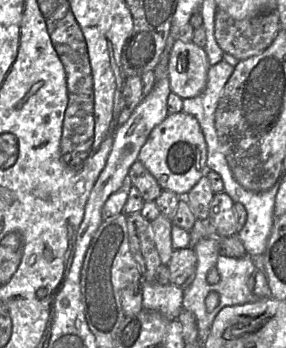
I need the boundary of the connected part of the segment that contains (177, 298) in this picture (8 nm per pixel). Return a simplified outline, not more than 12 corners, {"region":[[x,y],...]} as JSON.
{"region":[[142,280],[143,309],[170,321],[183,308],[183,287]]}

